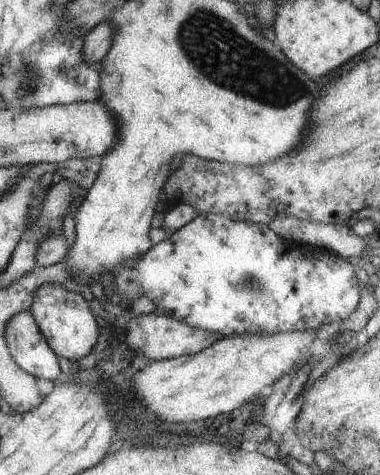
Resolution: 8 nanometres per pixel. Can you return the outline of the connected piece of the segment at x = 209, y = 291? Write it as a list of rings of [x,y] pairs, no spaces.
[[[199,212],[192,222],[170,237],[115,270],[113,278],[121,299],[127,298],[133,303],[135,298],[145,294],[165,315],[223,337],[242,332],[318,330],[321,326],[348,318],[359,305],[361,288],[354,261],[284,240],[267,225],[233,222],[227,215]]]

